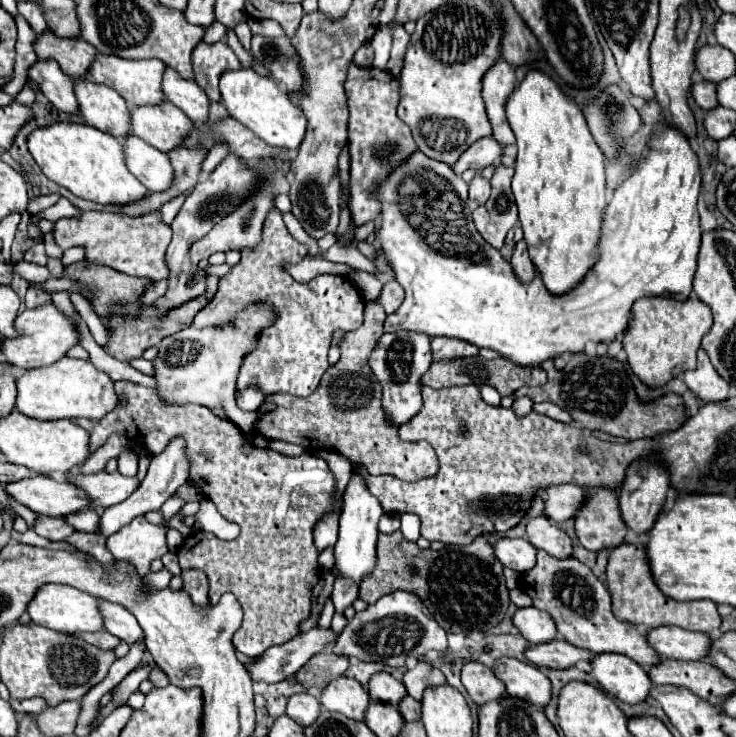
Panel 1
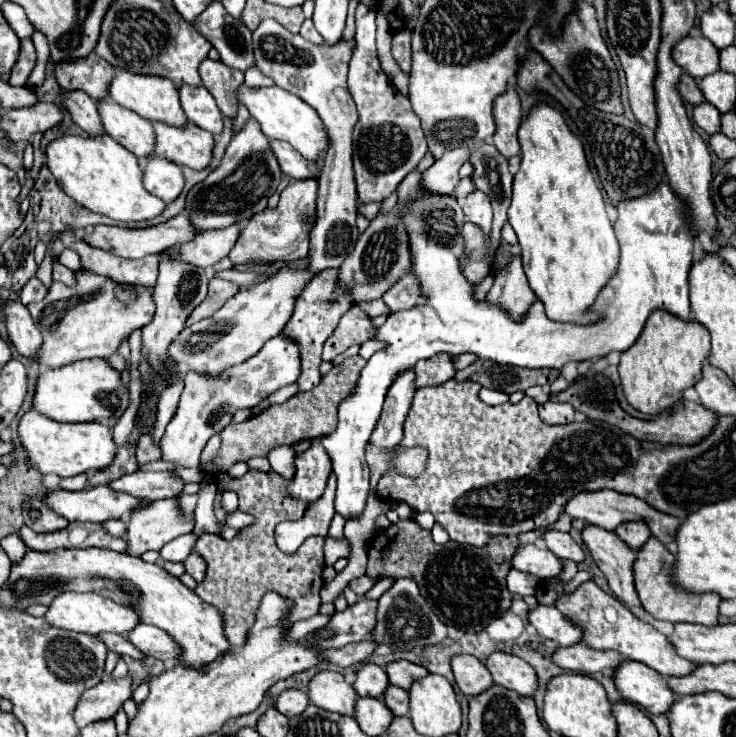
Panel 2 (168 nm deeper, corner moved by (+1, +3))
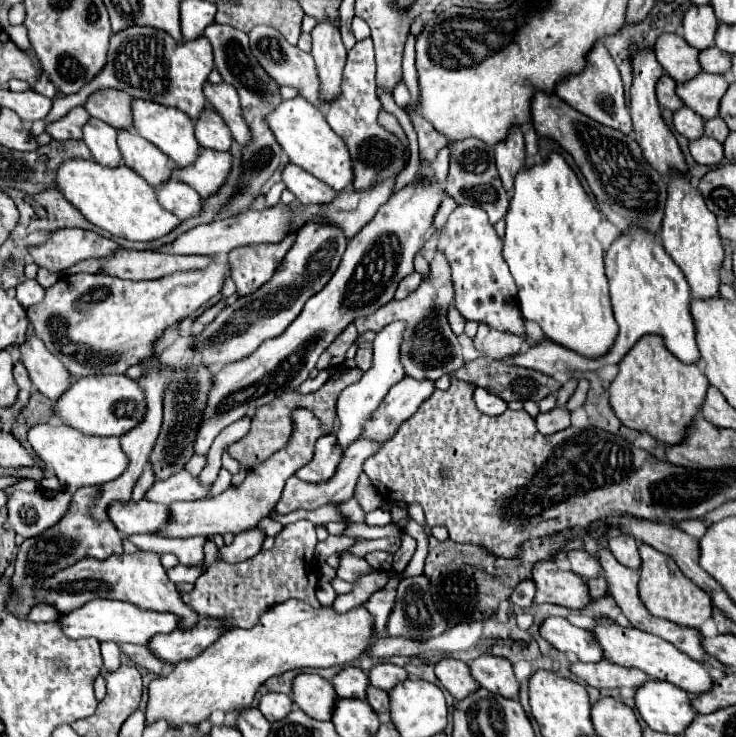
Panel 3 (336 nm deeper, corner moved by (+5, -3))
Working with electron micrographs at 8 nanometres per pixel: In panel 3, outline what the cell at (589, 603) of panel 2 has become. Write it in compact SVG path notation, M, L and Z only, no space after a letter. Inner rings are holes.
M608 617L596 619L596 627L592 633L602 647L604 657L618 663L618 665L636 667L636 669L644 671L648 677L668 681L668 683L672 683L672 685L676 685L688 693L702 693L702 691L710 689L712 677L706 673L702 663L690 659L686 653L682 653L680 649L676 649L674 645L670 645L668 641L664 641L656 635L650 635L650 633L640 631L636 627L622 627Z

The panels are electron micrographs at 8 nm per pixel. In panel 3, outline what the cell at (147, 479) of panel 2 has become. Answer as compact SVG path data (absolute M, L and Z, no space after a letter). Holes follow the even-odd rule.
M178 471L166 481L156 481L146 493L144 499L170 505L174 501L196 501L202 499L210 489L198 483L198 477L192 477L188 471Z

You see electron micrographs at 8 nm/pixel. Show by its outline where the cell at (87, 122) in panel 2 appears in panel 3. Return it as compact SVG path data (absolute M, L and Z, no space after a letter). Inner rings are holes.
M90 117L88 123L82 127L84 143L92 151L92 157L102 165L120 165L122 157L116 145L116 129L112 125L106 125L100 119Z

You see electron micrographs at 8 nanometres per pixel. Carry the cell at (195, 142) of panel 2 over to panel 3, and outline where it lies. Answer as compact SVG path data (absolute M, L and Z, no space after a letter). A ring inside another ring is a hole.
M202 147L198 159L188 167L174 167L172 177L196 189L202 197L208 197L224 183L230 171L230 159L230 153Z

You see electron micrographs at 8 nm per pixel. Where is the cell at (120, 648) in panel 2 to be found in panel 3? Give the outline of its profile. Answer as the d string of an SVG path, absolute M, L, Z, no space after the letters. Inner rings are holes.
M126 643L126 645L120 645L120 651L126 653L132 663L136 663L136 665L140 665L140 667L156 673L156 675L160 675L164 663L158 661L158 659L150 653L150 649L146 649L144 645L130 645L130 643Z

